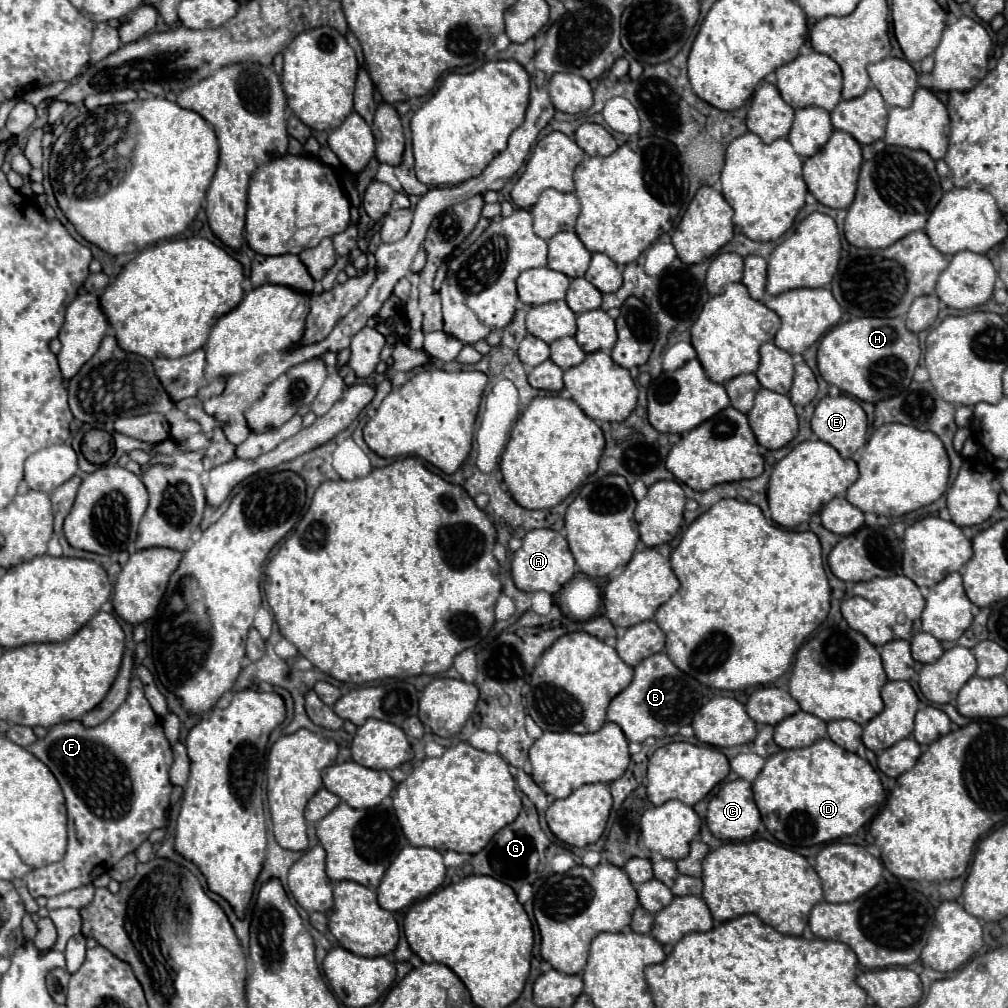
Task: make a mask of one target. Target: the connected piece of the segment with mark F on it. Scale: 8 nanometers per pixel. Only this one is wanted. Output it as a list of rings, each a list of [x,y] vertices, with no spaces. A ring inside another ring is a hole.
[[[136,675],[130,679],[128,699],[110,719],[90,729],[78,721],[54,725],[50,727],[48,735],[34,741],[28,751],[32,751],[54,773],[64,791],[68,807],[68,851],[64,859],[38,867],[24,877],[34,899],[54,897],[92,883],[98,875],[112,869],[124,855],[136,851],[148,839],[152,829],[168,825],[166,811],[170,809],[170,793],[174,787],[168,775],[174,761],[172,747],[164,735],[160,717],[152,711],[148,699],[144,697],[144,685]]]

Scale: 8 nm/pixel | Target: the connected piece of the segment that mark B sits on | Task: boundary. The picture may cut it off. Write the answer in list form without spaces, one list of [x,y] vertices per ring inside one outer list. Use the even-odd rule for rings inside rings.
[[[664,651],[654,653],[634,667],[632,683],[612,699],[608,707],[608,721],[622,727],[628,741],[644,743],[648,737],[676,735],[682,725],[690,725],[692,717],[704,705],[704,687],[668,659]]]

